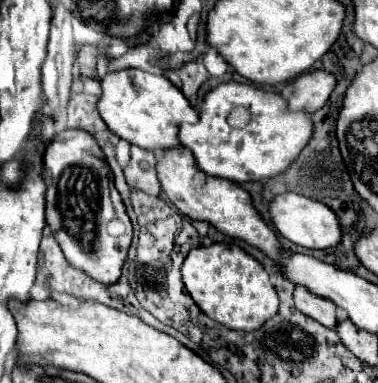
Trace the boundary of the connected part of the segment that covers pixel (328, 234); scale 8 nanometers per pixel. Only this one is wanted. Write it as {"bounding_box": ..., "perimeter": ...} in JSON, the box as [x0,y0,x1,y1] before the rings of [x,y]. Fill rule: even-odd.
{"bounding_box":[270,193,340,249],"perimeter":[[[280,193],[270,201],[270,221],[272,227],[288,241],[292,241],[294,245],[306,247],[306,249],[330,249],[336,247],[340,241],[340,225],[338,219],[334,215],[332,209],[328,209],[324,203],[308,199],[304,195],[296,195],[296,193]]]}

